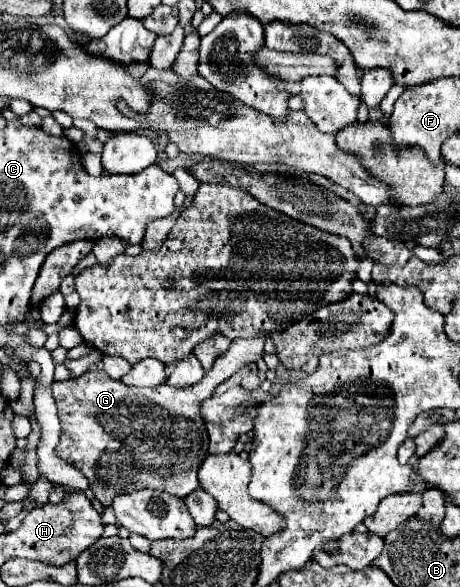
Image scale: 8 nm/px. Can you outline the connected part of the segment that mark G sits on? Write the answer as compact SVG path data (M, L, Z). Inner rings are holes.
M259 334L259 336L253 336L253 338L237 338L237 340L233 340L231 346L229 346L229 350L223 352L223 354L213 362L211 370L201 378L201 382L197 382L195 386L187 386L187 388L173 388L173 386L169 386L167 382L163 382L163 384L159 384L159 386L153 386L153 388L131 388L131 386L121 384L119 380L109 378L103 370L89 370L89 372L85 372L85 374L79 376L79 378L71 378L71 380L65 380L65 382L53 382L53 398L55 398L55 402L57 402L59 420L61 420L61 438L59 438L59 444L57 444L57 448L55 448L57 456L63 458L65 462L77 466L77 468L83 472L83 476L89 480L91 490L93 490L93 494L95 494L97 498L101 496L101 492L103 492L103 498L105 498L105 492L107 492L107 494L111 494L111 492L117 494L117 492L141 490L141 488L153 488L153 490L169 492L169 494L173 494L173 496L177 496L177 498L185 498L187 494L191 494L193 490L199 488L197 470L199 470L201 462L205 460L207 444L209 444L205 424L203 424L203 420L201 420L201 416L199 416L199 404L201 404L205 398L211 396L211 392L215 390L215 386L219 386L223 380L227 380L231 374L235 374L241 366L245 366L245 364L249 364L249 362L255 362L255 360L263 354L263 344L265 344L265 340L267 340L267 334Z

